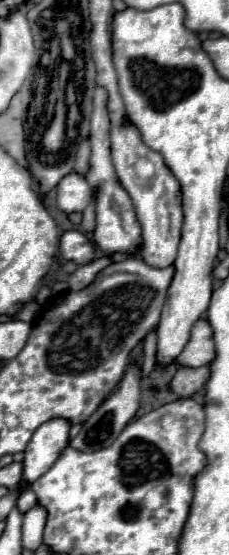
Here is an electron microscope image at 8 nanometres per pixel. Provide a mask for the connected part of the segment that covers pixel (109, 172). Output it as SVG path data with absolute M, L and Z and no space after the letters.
M95 87L95 99L93 99L93 115L91 115L91 171L85 175L87 183L93 187L93 195L97 197L97 229L93 233L93 239L97 247L109 255L113 253L129 253L137 251L141 245L141 227L131 203L131 197L121 187L113 161L111 161L111 141L109 141L109 111L107 111L107 91L103 87Z

